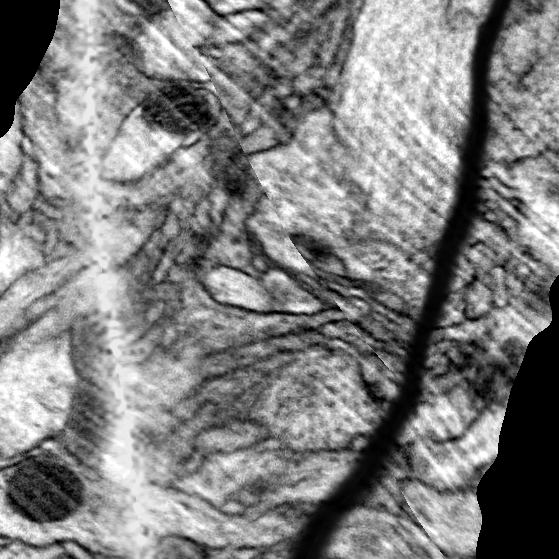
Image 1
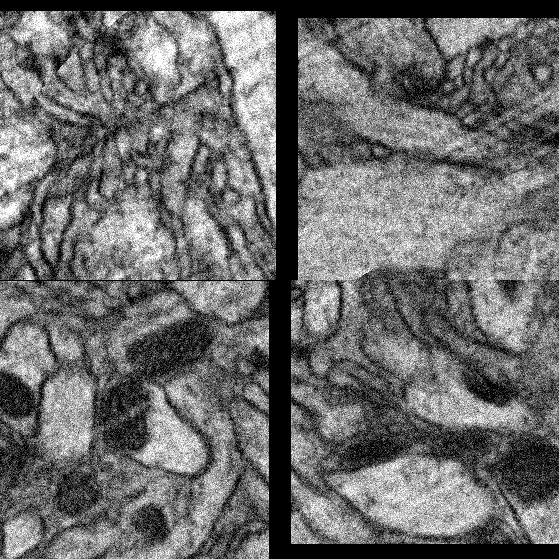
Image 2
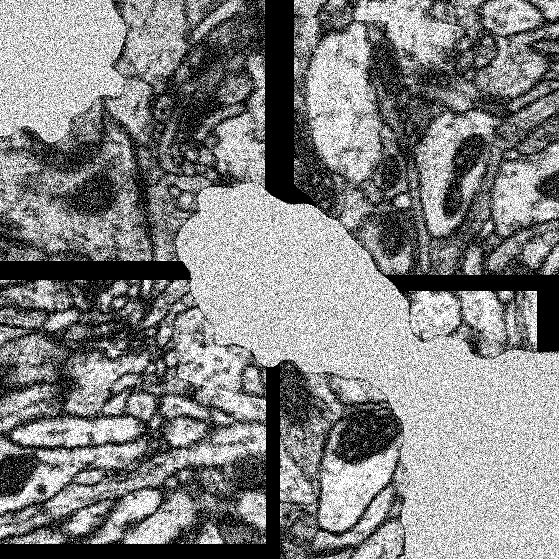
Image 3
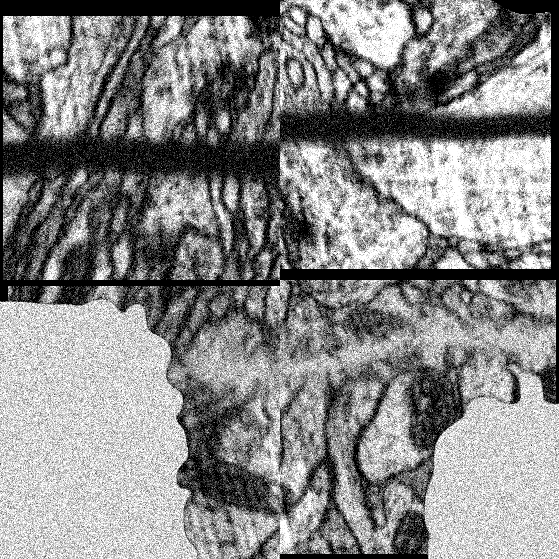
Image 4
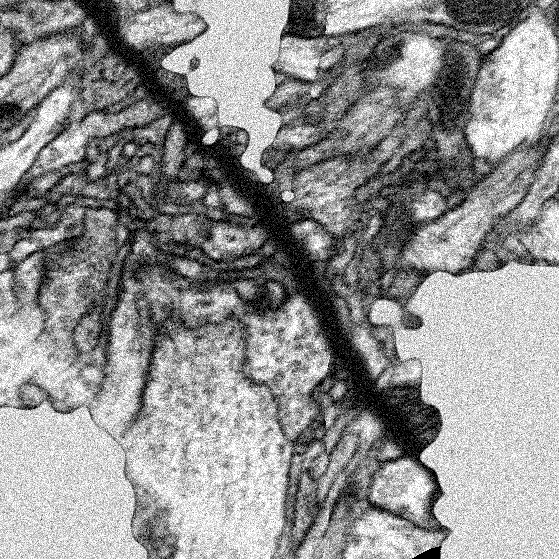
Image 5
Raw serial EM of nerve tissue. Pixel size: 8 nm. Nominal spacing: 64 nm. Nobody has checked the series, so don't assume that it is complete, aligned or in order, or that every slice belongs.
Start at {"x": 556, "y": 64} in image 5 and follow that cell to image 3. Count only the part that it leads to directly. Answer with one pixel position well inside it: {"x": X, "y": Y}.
{"x": 343, "y": 114}

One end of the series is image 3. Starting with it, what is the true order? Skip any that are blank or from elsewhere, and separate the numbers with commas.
3, 4, 2, 1, 5

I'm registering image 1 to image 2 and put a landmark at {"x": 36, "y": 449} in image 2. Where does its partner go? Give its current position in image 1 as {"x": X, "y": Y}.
{"x": 161, "y": 18}

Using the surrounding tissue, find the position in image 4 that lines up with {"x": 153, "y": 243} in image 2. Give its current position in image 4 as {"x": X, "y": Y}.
{"x": 150, "y": 218}

